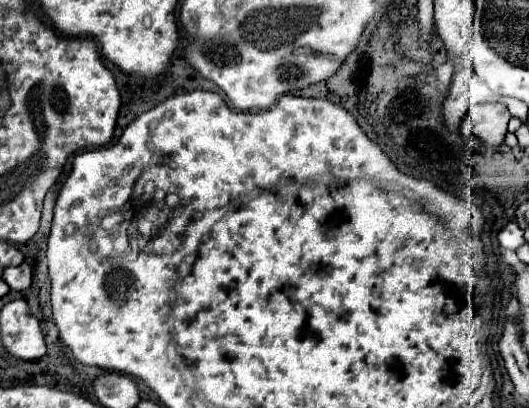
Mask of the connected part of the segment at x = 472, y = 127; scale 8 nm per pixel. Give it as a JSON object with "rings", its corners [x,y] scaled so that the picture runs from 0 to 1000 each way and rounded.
{"rings":[[[911,250],[896,255],[885,270],[885,284],[877,294],[877,324],[896,328],[911,353],[949,353],[953,328],[960,319],[964,275],[945,250]]]}

